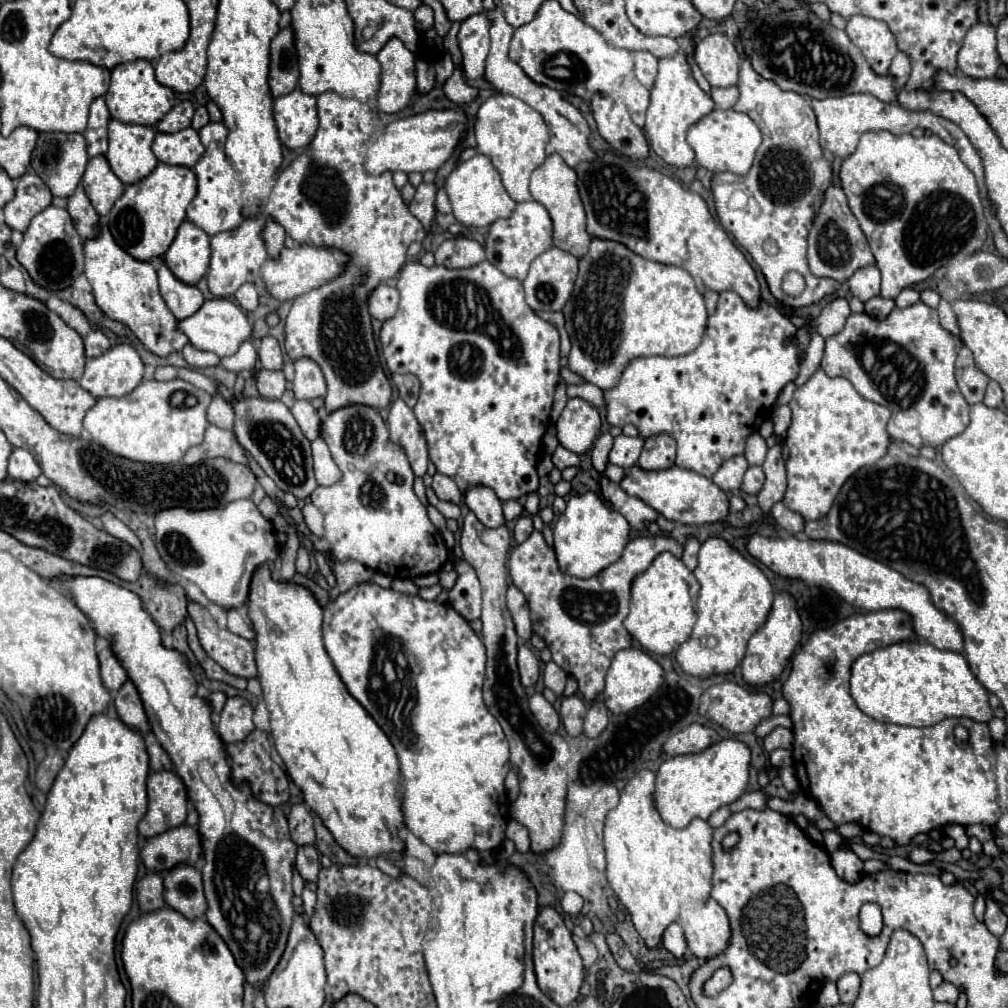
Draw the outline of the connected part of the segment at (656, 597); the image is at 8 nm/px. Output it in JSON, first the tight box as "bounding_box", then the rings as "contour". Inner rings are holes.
{"bounding_box":[624,553,698,655],"contour":[[[660,553],[652,565],[634,577],[630,589],[630,613],[624,621],[624,627],[633,639],[636,639],[644,649],[652,651],[654,655],[670,655],[686,637],[690,637],[690,629],[696,621],[696,599],[698,599],[698,581],[694,581],[694,573],[672,553]]]}

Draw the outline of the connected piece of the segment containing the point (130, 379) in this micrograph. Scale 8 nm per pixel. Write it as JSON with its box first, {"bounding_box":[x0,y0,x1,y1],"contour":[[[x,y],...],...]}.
{"bounding_box":[80,345,144,397],"contour":[[[114,345],[102,357],[94,357],[86,363],[86,371],[80,379],[80,385],[92,393],[94,397],[124,397],[126,393],[132,393],[136,385],[142,381],[144,375],[144,363],[136,349],[132,345]]]}

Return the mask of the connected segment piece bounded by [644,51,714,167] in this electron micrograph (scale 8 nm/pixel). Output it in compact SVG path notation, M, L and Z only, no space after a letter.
M678 51L674 57L662 57L658 63L658 75L650 89L650 107L646 111L646 137L656 155L674 167L694 165L694 151L686 143L686 129L714 109L714 101L698 87L692 77L692 69L686 61L686 53Z

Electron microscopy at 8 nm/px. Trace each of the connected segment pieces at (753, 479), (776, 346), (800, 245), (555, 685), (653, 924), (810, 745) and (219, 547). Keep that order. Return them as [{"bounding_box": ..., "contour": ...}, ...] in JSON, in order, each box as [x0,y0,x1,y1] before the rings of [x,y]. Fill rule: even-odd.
[{"bounding_box":[742,467,764,495],"contour":[[[748,467],[744,481],[742,481],[742,491],[756,495],[764,485],[764,471],[760,467]]]},{"bounding_box":[604,291,800,477],"contour":[[[724,291],[696,351],[684,357],[640,357],[624,369],[620,383],[604,391],[608,407],[606,419],[616,427],[632,423],[642,437],[652,437],[662,431],[670,433],[678,443],[676,465],[712,477],[726,459],[744,453],[746,437],[760,429],[764,419],[770,417],[782,387],[796,379],[800,371],[796,331],[790,319],[766,301],[762,301],[758,309],[750,309],[734,291]]]},{"bounding_box":[710,57,840,307],"contour":[[[748,57],[744,59],[742,69],[740,69],[738,89],[740,89],[740,99],[734,105],[734,111],[746,113],[760,127],[764,141],[758,147],[756,159],[746,175],[736,175],[732,171],[712,175],[710,183],[712,183],[712,197],[714,197],[714,209],[716,209],[718,221],[728,233],[732,233],[732,237],[738,241],[738,245],[744,247],[752,255],[752,259],[756,261],[756,265],[764,273],[772,295],[778,301],[782,301],[784,305],[790,305],[790,307],[808,307],[808,305],[820,303],[824,297],[836,293],[840,283],[834,279],[828,279],[828,277],[814,277],[810,273],[808,261],[806,261],[808,231],[812,227],[812,221],[814,221],[818,207],[824,201],[824,191],[832,185],[832,167],[824,159],[822,147],[818,143],[816,115],[814,115],[806,97],[802,97],[800,93],[794,93],[794,91],[782,91],[774,81],[762,79],[752,69]],[[788,271],[798,271],[806,279],[806,289],[798,297],[788,297],[780,287],[782,277]]]},{"bounding_box":[544,661,566,697],"contour":[[[554,661],[544,665],[544,685],[552,689],[558,697],[562,697],[562,691],[566,685],[566,673]]]},{"bounding_box":[604,769,712,947],"contour":[[[648,769],[638,771],[622,789],[620,803],[606,815],[604,823],[604,847],[606,847],[606,877],[618,899],[628,909],[636,931],[644,937],[648,947],[658,947],[664,929],[678,919],[678,911],[684,903],[698,903],[710,897],[710,873],[712,873],[712,827],[704,819],[692,819],[688,827],[674,829],[662,821],[654,805],[654,779]]]},{"bounding_box":[782,609,1000,845],"contour":[[[884,609],[884,611],[872,611],[872,613],[854,613],[846,619],[842,619],[838,625],[832,625],[830,629],[820,629],[816,633],[810,635],[810,639],[796,651],[794,659],[792,659],[792,673],[788,675],[788,679],[784,681],[782,693],[784,699],[790,703],[790,719],[794,723],[794,771],[800,783],[800,789],[804,789],[810,797],[814,797],[814,801],[822,807],[822,811],[828,815],[828,819],[832,819],[836,825],[842,823],[858,823],[868,831],[878,833],[880,837],[890,837],[894,839],[898,845],[908,845],[912,841],[914,835],[918,833],[928,833],[936,827],[942,825],[950,825],[950,823],[958,823],[958,825],[994,825],[1000,819],[1000,807],[998,807],[998,791],[996,791],[996,781],[994,781],[994,769],[992,769],[992,761],[990,761],[990,749],[992,749],[992,737],[988,731],[986,723],[978,723],[966,717],[950,717],[944,719],[936,725],[930,727],[904,727],[904,725],[894,725],[894,723],[880,723],[872,717],[868,717],[866,713],[862,713],[854,699],[850,697],[850,661],[854,661],[854,657],[860,657],[862,653],[870,653],[870,649],[880,649],[882,645],[890,645],[890,641],[910,641],[914,637],[912,625],[910,625],[910,617],[906,613],[902,613],[900,609]],[[956,725],[964,725],[970,731],[970,747],[962,749],[954,743],[954,727]]]},{"bounding_box":[154,499,278,609],"contour":[[[238,499],[226,507],[200,511],[190,511],[184,507],[160,509],[154,515],[154,525],[154,543],[168,569],[196,583],[208,601],[220,605],[222,609],[244,605],[256,567],[264,561],[274,567],[278,557],[276,529],[272,521],[260,515],[252,499]]]}]

